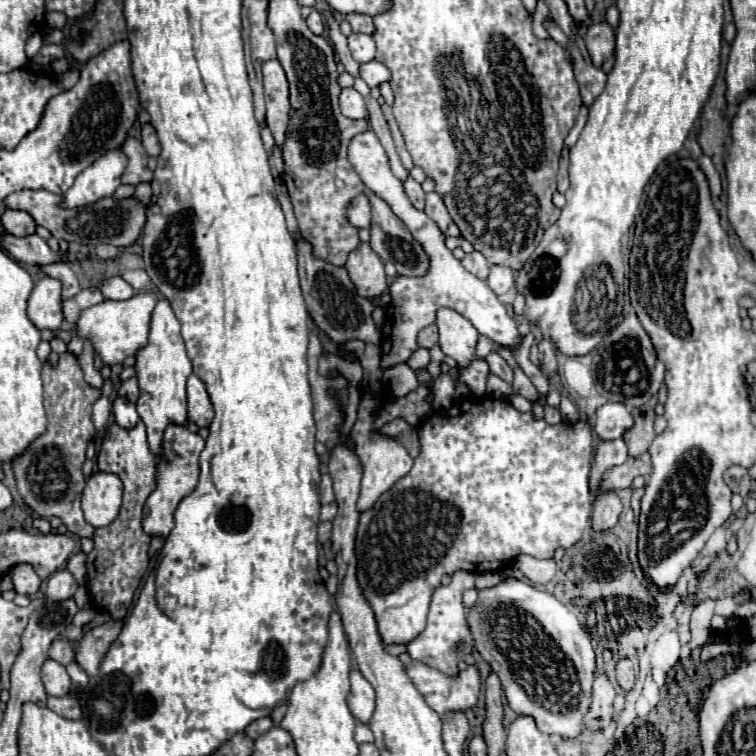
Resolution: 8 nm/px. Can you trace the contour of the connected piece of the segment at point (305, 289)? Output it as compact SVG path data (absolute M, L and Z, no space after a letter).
M306 239L296 243L298 249L298 273L300 273L300 287L306 299L306 307L314 323L328 339L336 345L360 339L360 341L380 341L380 333L376 331L372 311L374 303L370 299L362 299L354 289L354 283L348 277L346 267L334 267L328 261L314 255L312 245Z

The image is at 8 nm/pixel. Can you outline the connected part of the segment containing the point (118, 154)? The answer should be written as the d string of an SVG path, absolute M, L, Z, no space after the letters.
M122 147L112 149L106 153L106 157L100 157L90 165L90 169L84 169L74 185L66 191L64 207L82 207L88 203L94 203L102 197L110 197L118 185L122 183L120 177L128 165L128 157Z

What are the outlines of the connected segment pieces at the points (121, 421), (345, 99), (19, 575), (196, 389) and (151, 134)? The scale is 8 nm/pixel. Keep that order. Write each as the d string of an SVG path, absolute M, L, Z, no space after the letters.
M120 395L112 401L112 413L114 413L116 423L120 427L126 427L126 429L134 427L140 421L140 417L136 413L136 405L126 401L126 397L120 397Z
M352 87L342 89L342 93L340 93L340 109L342 109L342 115L346 115L350 119L364 119L368 115L362 95Z
M16 565L10 569L10 577L14 583L14 591L20 595L28 595L32 597L38 587L40 587L40 579L34 573L34 569L30 565Z
M190 375L186 387L188 387L188 421L196 423L198 427L210 425L210 421L214 419L214 409L204 383L196 375Z
M146 123L142 127L142 143L144 143L144 149L148 155L160 155L160 143L158 143L158 137L156 137L156 131L150 123Z

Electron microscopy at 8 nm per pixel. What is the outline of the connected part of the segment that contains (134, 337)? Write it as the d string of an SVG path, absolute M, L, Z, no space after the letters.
M152 289L138 291L132 299L126 299L126 301L106 299L102 303L82 311L82 315L76 323L76 333L80 337L86 337L92 341L96 353L102 357L104 363L108 363L108 365L122 363L126 357L132 357L138 353L138 349L146 347L150 317L152 317L156 303L158 303L158 295Z

